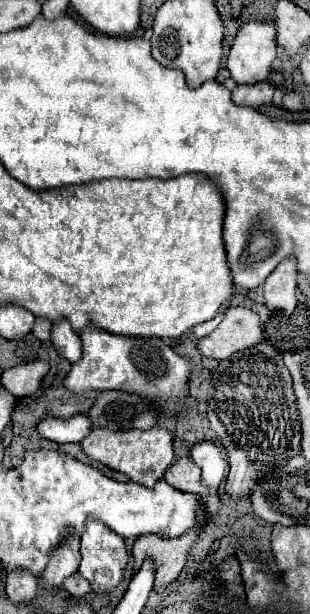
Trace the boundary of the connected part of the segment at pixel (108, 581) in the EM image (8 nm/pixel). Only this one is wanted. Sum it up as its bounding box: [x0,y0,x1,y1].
[78,517,128,593]

